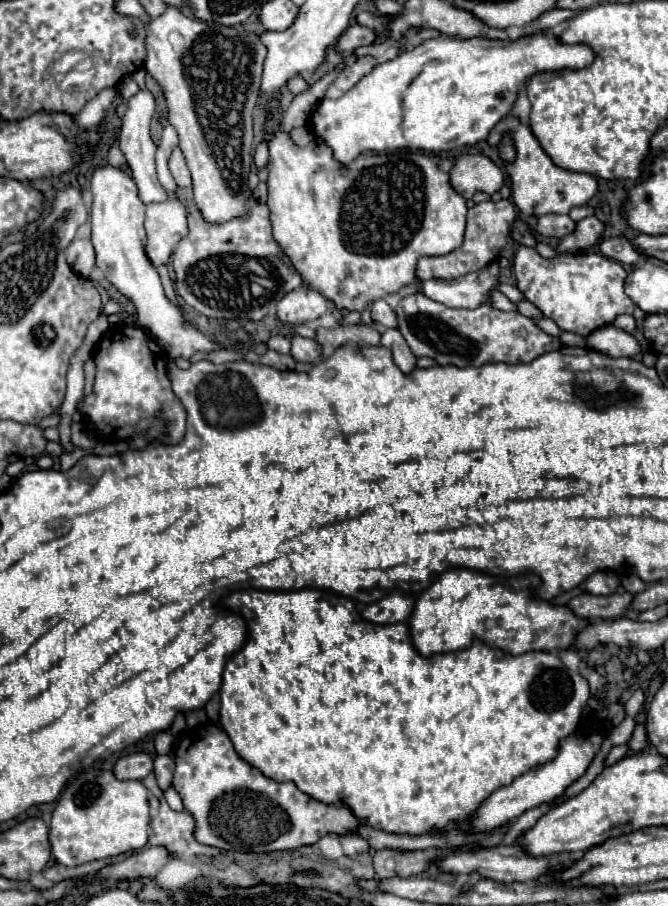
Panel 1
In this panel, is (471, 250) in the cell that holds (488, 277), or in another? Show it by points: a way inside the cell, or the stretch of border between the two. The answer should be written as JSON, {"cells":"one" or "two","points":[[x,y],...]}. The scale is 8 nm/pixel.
{"cells":"two","points":[[421,283],[432,279],[450,280],[459,278],[459,276],[465,276],[465,274],[470,274],[471,272],[478,272],[494,261],[497,261]]}

